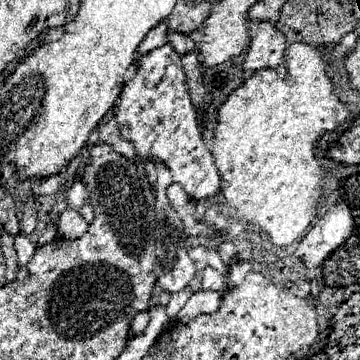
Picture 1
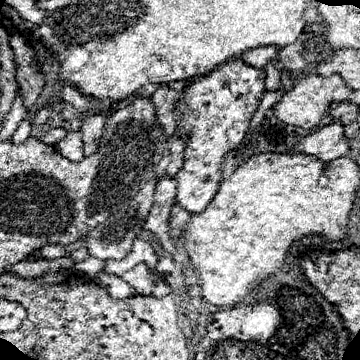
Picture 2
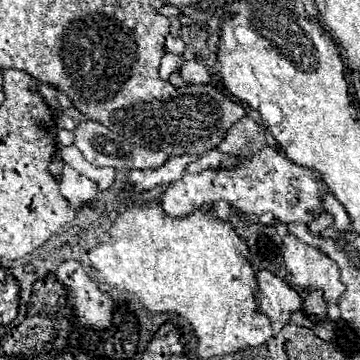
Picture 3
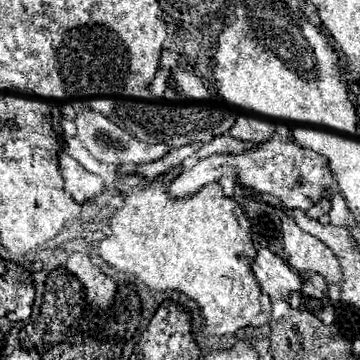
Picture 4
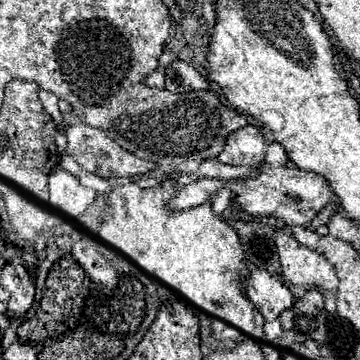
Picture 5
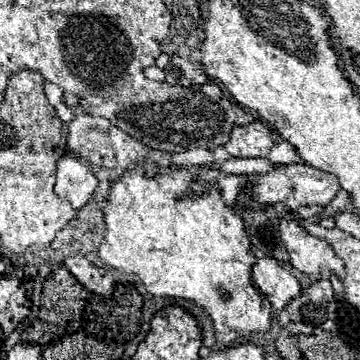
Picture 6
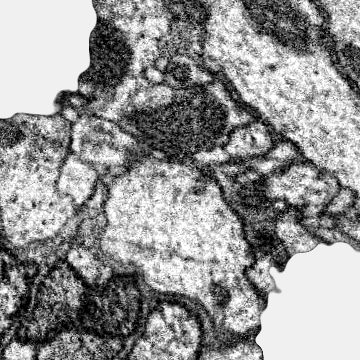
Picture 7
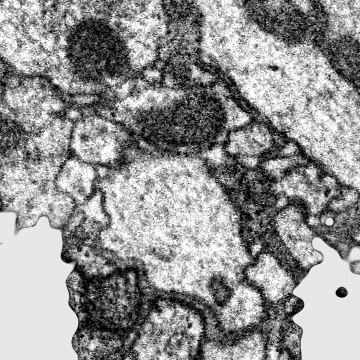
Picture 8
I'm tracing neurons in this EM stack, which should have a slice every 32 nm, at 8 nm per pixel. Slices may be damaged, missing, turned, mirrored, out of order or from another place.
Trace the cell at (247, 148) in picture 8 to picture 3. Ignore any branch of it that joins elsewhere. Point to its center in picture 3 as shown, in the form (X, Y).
(246, 136)

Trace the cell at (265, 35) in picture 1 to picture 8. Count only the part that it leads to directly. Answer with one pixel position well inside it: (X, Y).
(268, 275)

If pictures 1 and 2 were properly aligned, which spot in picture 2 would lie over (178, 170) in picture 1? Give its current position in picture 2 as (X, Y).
(185, 176)

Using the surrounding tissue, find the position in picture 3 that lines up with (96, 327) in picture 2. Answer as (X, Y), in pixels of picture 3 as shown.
(10, 165)

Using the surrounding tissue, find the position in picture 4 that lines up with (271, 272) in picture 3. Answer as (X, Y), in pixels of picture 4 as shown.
(270, 254)

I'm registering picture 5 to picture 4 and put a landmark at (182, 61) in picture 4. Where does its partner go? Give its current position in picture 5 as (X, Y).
(182, 54)

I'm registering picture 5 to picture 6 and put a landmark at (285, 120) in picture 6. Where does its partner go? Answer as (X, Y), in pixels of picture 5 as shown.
(280, 122)

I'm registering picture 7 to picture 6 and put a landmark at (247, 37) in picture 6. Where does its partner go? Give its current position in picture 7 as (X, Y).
(252, 33)

